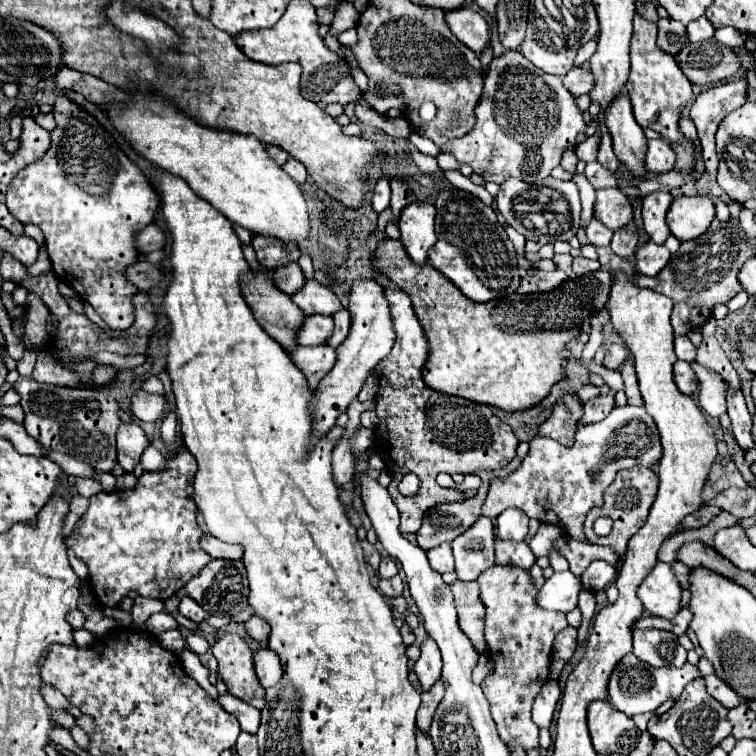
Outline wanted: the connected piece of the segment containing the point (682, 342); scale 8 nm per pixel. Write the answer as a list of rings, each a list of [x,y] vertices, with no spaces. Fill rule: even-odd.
[[[676,337],[674,339],[674,347],[676,347],[676,355],[682,361],[694,361],[696,359],[696,347],[692,345],[692,341],[688,337]]]

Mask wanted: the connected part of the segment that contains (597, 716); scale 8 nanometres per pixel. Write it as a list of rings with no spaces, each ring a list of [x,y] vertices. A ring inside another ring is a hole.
[[[594,701],[588,705],[588,729],[594,749],[608,755],[628,755],[640,739],[634,721],[606,701]]]

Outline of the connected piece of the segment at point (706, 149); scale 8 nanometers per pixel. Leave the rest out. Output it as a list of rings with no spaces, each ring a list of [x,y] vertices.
[[[740,79],[734,83],[724,83],[702,91],[690,107],[690,119],[694,121],[700,141],[702,141],[702,155],[706,163],[706,177],[712,181],[716,179],[716,149],[714,149],[714,135],[720,121],[732,113],[734,109],[746,103],[746,89],[748,81]]]

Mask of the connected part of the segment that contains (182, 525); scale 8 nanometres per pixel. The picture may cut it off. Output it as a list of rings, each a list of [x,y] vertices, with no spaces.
[[[178,447],[174,455],[166,457],[164,469],[144,471],[134,489],[102,491],[90,499],[80,533],[68,537],[66,545],[88,565],[90,587],[102,605],[116,607],[130,589],[152,591],[154,573],[150,569],[166,569],[168,597],[172,597],[210,561],[200,547],[204,531],[196,523],[198,509],[192,499],[197,469],[192,453]]]

